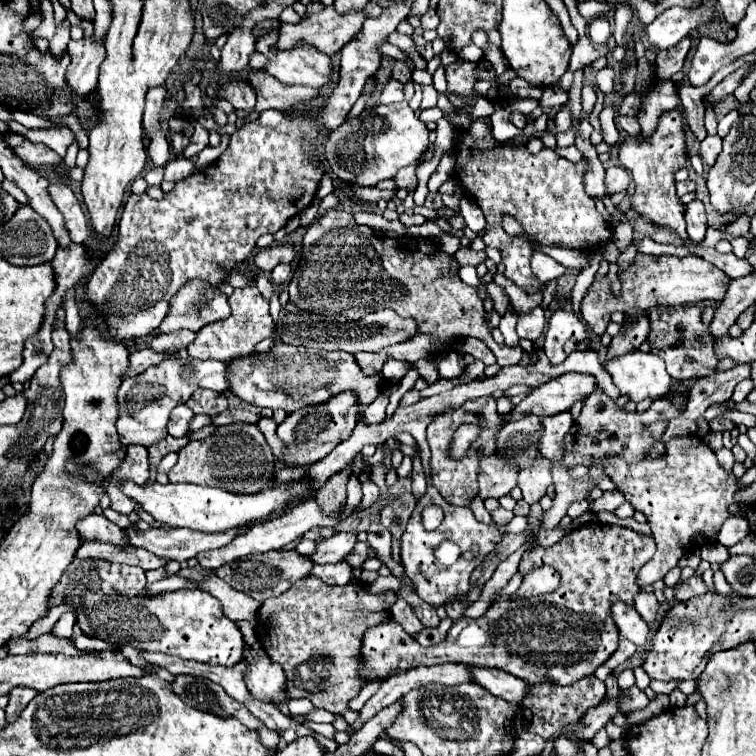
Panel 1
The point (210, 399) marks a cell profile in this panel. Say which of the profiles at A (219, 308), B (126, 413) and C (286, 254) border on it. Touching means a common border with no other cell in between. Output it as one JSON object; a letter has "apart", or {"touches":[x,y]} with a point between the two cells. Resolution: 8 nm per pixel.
{"A":"apart","B":{"touches":[205,388]},"C":"apart"}

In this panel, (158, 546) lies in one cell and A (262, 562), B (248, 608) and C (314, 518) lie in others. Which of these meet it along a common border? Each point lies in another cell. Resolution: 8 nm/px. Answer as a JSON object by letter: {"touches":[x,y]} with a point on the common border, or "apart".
{"A":"apart","B":"apart","C":{"touches":[227,543]}}

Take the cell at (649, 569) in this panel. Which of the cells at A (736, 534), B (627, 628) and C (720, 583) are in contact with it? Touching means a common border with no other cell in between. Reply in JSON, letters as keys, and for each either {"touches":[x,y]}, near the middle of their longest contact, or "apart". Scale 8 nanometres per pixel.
{"A":{"touches":[721,526]},"B":"apart","C":"apart"}

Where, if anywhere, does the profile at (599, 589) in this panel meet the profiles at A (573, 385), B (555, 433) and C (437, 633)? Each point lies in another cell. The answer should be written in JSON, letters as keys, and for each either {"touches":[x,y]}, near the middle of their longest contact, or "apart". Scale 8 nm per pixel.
{"A":"apart","B":"apart","C":{"touches":[434,644]}}

